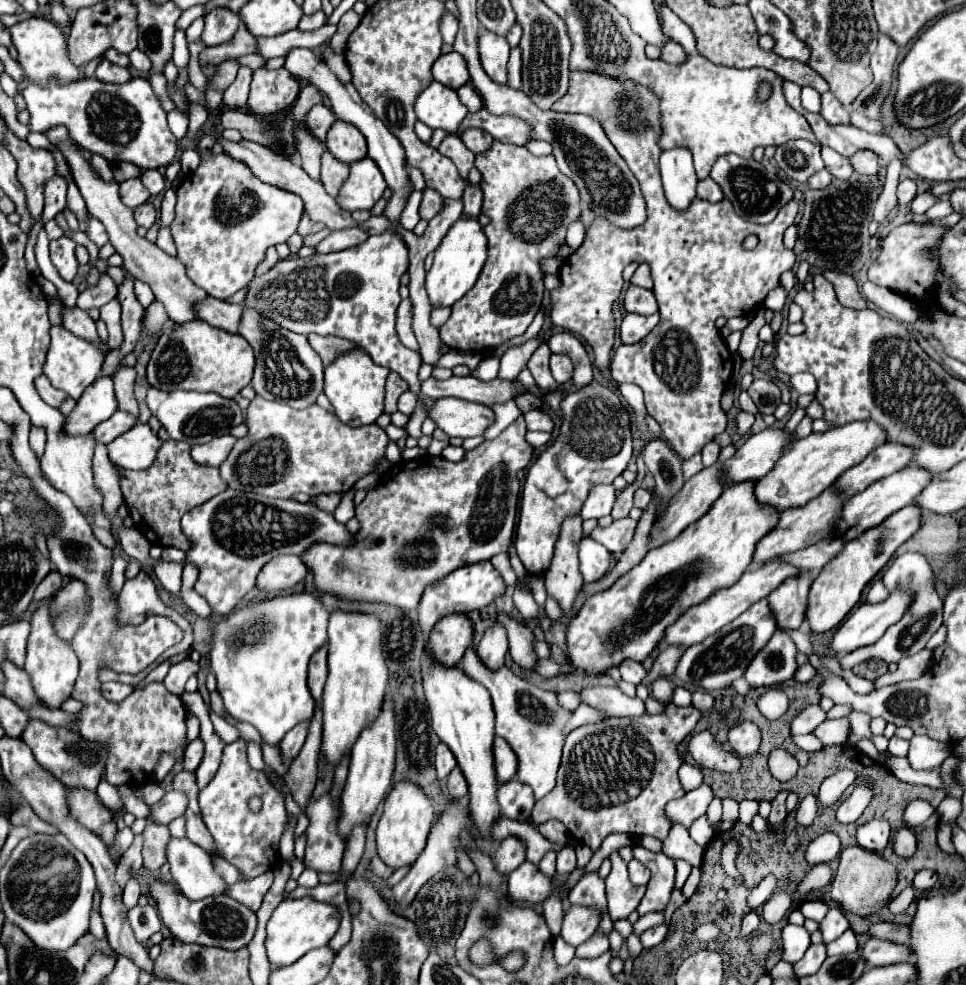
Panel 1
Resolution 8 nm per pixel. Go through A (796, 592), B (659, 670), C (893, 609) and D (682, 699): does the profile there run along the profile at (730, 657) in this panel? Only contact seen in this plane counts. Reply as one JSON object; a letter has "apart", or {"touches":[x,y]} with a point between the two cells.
{"A":{"touches":[772,611]},"B":{"touches":[677,662]},"C":"apart","D":{"touches":[685,685]}}

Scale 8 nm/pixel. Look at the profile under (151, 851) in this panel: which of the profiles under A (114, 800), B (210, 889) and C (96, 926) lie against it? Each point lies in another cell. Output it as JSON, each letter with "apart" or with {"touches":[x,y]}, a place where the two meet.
{"A":"apart","B":{"touches":[165,850]},"C":"apart"}

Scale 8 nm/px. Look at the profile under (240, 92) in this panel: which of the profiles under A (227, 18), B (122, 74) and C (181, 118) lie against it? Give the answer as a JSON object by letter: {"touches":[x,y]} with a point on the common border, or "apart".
{"A":"apart","B":"apart","C":"apart"}

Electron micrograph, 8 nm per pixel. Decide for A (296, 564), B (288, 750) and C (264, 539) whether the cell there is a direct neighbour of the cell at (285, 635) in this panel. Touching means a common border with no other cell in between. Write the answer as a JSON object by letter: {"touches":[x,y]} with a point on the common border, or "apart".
{"A":{"touches":[276,595]},"B":{"touches":[291,728]},"C":{"touches":[231,612]}}

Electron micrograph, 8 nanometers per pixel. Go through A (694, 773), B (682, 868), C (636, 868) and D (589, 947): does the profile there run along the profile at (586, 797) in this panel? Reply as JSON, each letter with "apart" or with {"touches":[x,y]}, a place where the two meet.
{"A":{"touches":[679,778]},"B":"apart","C":"apart","D":"apart"}

